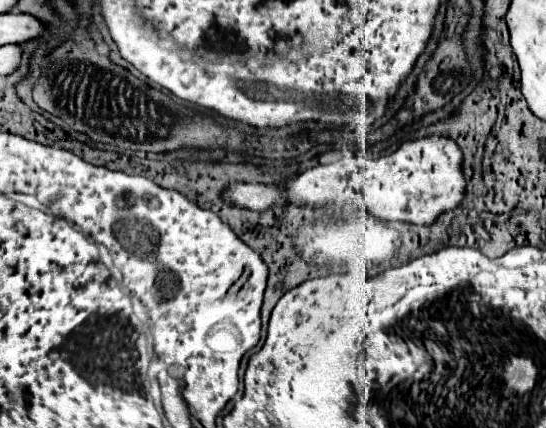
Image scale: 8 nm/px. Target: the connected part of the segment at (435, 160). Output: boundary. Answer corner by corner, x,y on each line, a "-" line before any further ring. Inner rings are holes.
431,136
401,144
401,148
379,160
371,160
367,172
361,172
363,208
381,220
401,220
429,226
445,210
453,210
465,194
465,176
461,172
463,154
451,138

